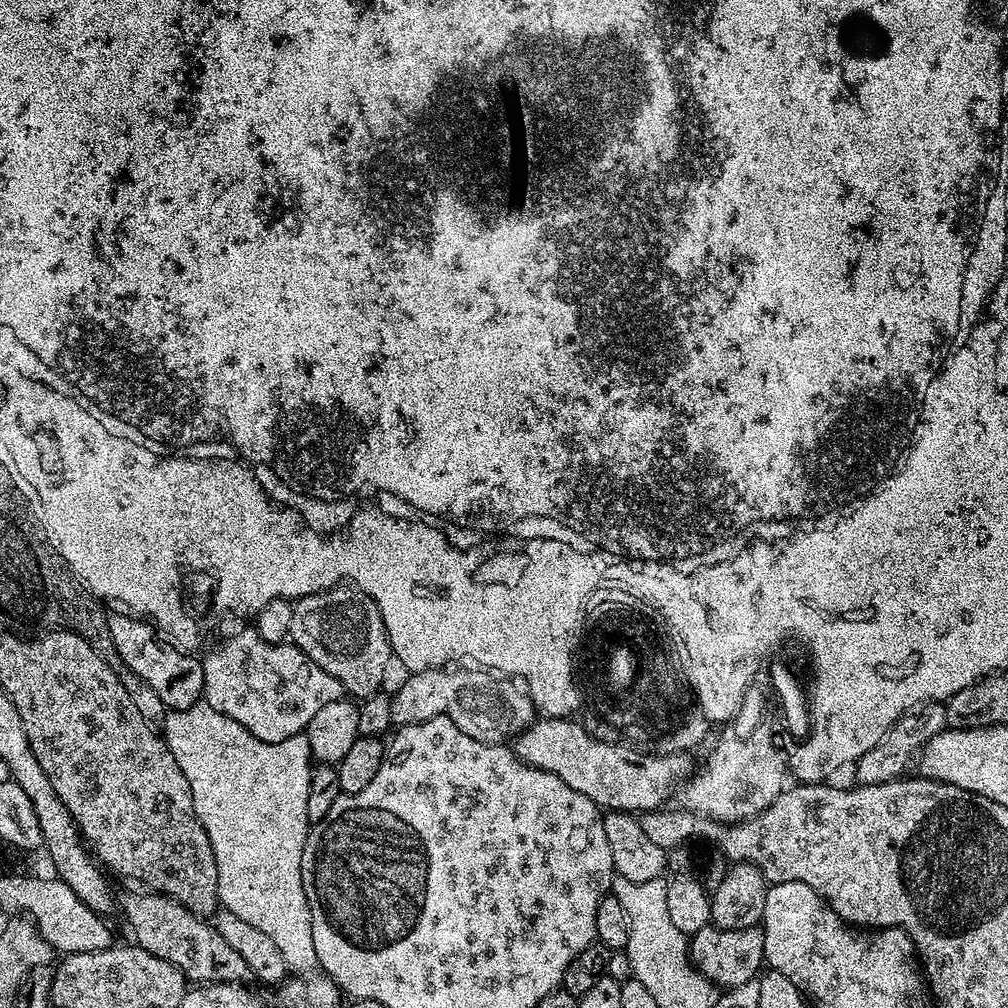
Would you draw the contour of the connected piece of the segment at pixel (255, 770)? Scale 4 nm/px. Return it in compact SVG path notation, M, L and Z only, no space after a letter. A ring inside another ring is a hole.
M206 702L195 704L193 708L186 710L169 711L162 721L162 735L168 749L174 754L174 760L178 762L182 774L186 776L186 782L190 782L190 794L194 802L196 819L206 830L206 834L210 838L210 846L214 850L214 862L218 866L218 894L216 898L219 907L223 911L242 918L243 921L260 930L262 934L266 934L274 942L274 945L278 946L278 951L285 959L285 966L289 973L311 973L317 967L316 955L314 954L314 930L310 918L310 906L306 902L306 890L302 886L302 850L306 846L310 827L310 821L306 814L306 798L310 794L310 778L314 767L307 735L291 736L282 742L262 742L258 738L254 738L254 734L250 734L250 730L246 730L241 724L234 722L234 718L214 710Z

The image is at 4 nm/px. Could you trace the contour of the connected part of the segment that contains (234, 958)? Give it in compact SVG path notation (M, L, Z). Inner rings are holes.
M136 890L140 892L128 892L124 896L124 916L136 935L135 943L144 948L150 954L170 962L185 978L185 981L201 984L239 984L249 979L250 973L245 959L238 954L222 938L219 931L207 919L195 916L186 906L182 906L177 900L168 896L161 896L159 892Z

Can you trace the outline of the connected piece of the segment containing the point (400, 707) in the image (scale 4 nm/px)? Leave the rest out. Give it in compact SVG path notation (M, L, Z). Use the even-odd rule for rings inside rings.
M447 667L428 668L424 672L411 673L400 684L400 689L390 696L390 714L392 715L391 723L396 726L406 724L421 724L435 716L445 716L462 730L462 734L470 734L483 744L504 744L520 735L527 730L530 725L537 719L538 709L532 702L531 696L519 683L513 682L508 678L496 678L500 680L491 680L487 676L489 673L484 672L447 672Z

